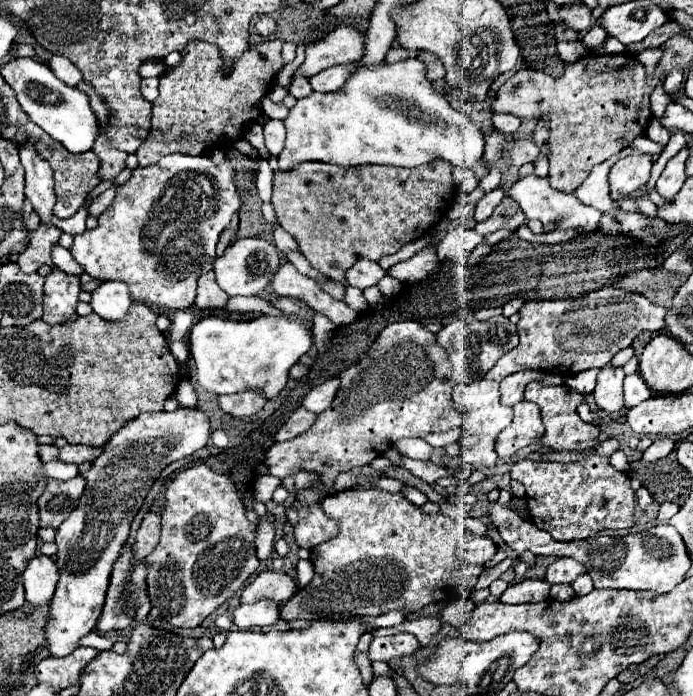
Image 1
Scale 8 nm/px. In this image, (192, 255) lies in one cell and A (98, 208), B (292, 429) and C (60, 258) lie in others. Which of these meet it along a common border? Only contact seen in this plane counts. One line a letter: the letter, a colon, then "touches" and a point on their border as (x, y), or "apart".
A: touches (110, 204)
B: apart
C: touches (77, 261)

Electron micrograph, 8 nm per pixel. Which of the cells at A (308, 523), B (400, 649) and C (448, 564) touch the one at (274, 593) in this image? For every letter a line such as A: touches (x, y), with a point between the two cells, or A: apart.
A: apart
B: apart
C: touches (290, 598)

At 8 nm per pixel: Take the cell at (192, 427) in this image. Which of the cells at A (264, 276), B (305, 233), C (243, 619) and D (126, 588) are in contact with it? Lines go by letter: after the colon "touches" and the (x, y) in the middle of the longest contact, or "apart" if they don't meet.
A: apart
B: apart
C: apart
D: touches (108, 584)

